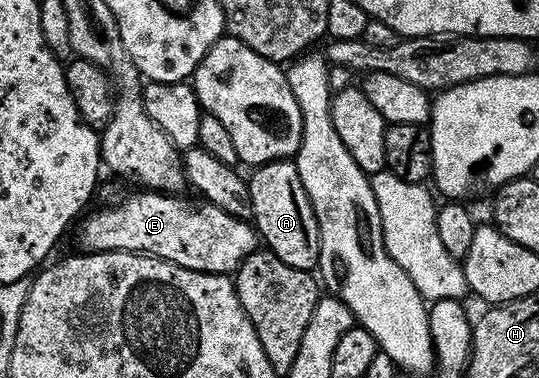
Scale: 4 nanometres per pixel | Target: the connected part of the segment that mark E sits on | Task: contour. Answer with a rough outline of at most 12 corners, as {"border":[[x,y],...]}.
{"border":[[138,190],[80,228],[84,252],[142,252],[235,273],[249,221]]}

